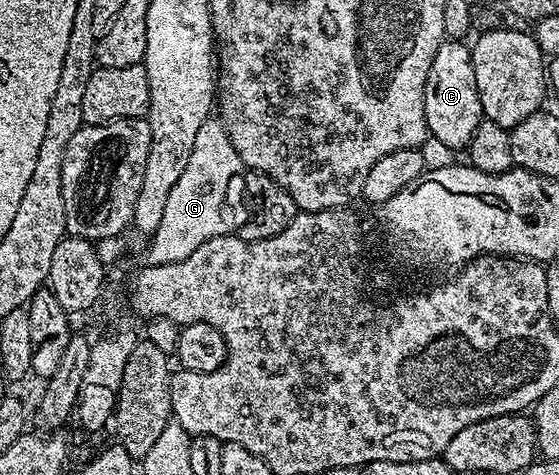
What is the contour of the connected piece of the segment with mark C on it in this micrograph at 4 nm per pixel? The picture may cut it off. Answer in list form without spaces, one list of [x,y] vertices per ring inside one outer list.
[[[445,39],[430,63],[430,75],[426,75],[424,106],[426,107],[426,127],[429,134],[455,151],[467,150],[478,123],[485,120],[482,99],[474,79],[474,63],[471,48],[460,39]]]

